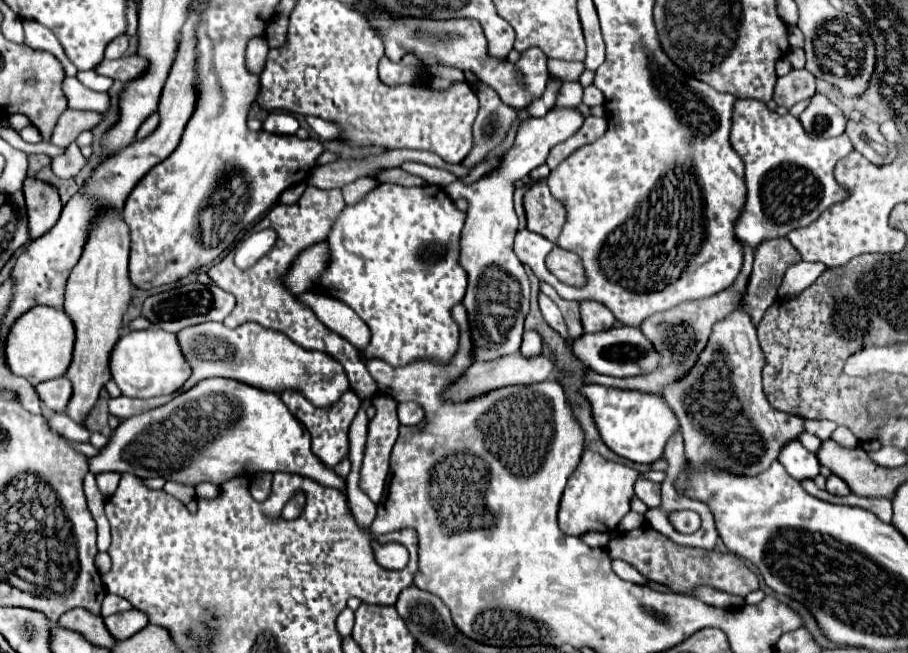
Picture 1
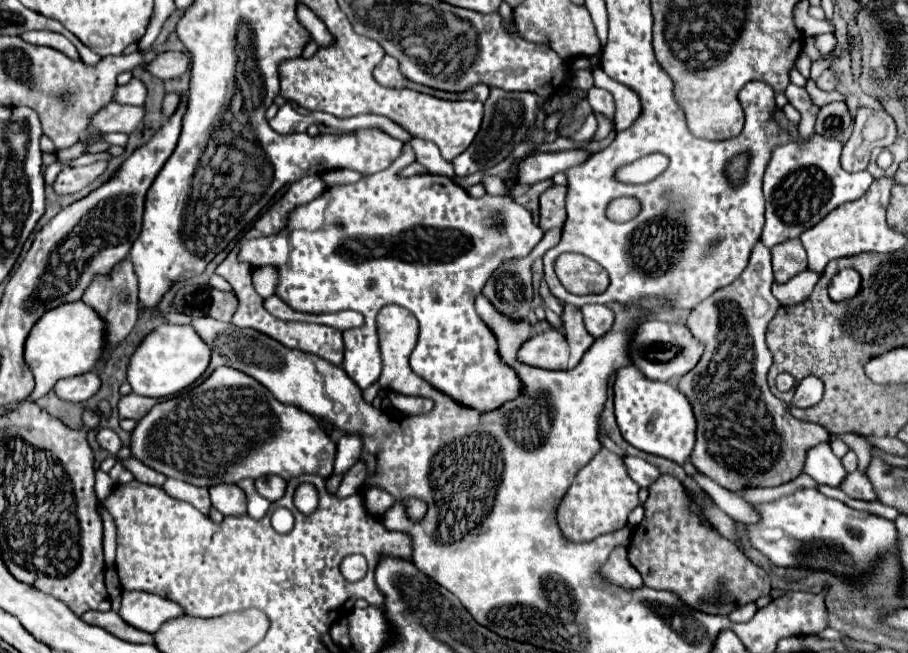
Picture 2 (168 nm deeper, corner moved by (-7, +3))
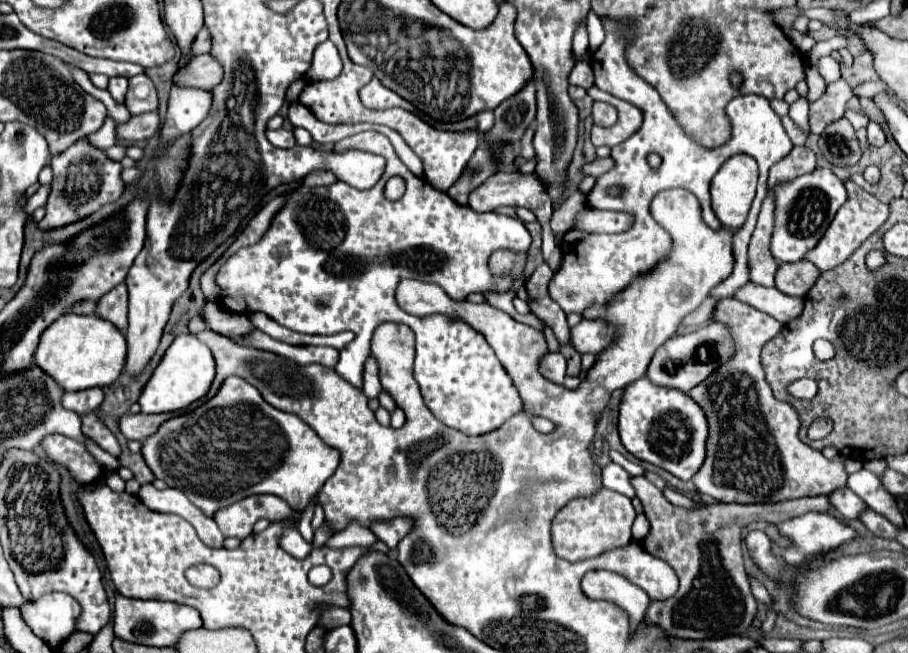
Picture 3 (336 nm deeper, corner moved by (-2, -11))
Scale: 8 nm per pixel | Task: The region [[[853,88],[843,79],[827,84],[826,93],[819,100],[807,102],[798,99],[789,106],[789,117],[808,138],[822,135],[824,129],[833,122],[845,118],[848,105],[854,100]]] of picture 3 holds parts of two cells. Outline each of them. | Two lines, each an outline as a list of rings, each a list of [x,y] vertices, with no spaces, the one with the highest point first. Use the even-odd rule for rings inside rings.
[[[843,79],[827,84],[826,93],[819,100],[809,103],[809,127],[812,137],[822,135],[833,122],[845,118],[848,105],[854,100],[853,88]]]
[[[800,97],[800,99],[789,106],[789,117],[792,118],[794,124],[796,124],[808,138],[812,138],[809,127],[809,102],[807,102],[806,97]]]

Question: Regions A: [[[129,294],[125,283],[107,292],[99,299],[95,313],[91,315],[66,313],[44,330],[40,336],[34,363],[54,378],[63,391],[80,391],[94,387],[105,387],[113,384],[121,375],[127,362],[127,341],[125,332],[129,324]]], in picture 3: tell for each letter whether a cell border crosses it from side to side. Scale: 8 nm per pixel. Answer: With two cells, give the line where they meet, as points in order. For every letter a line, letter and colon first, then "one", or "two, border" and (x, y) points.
A: two, border (94, 313), (108, 319), (124, 333)

